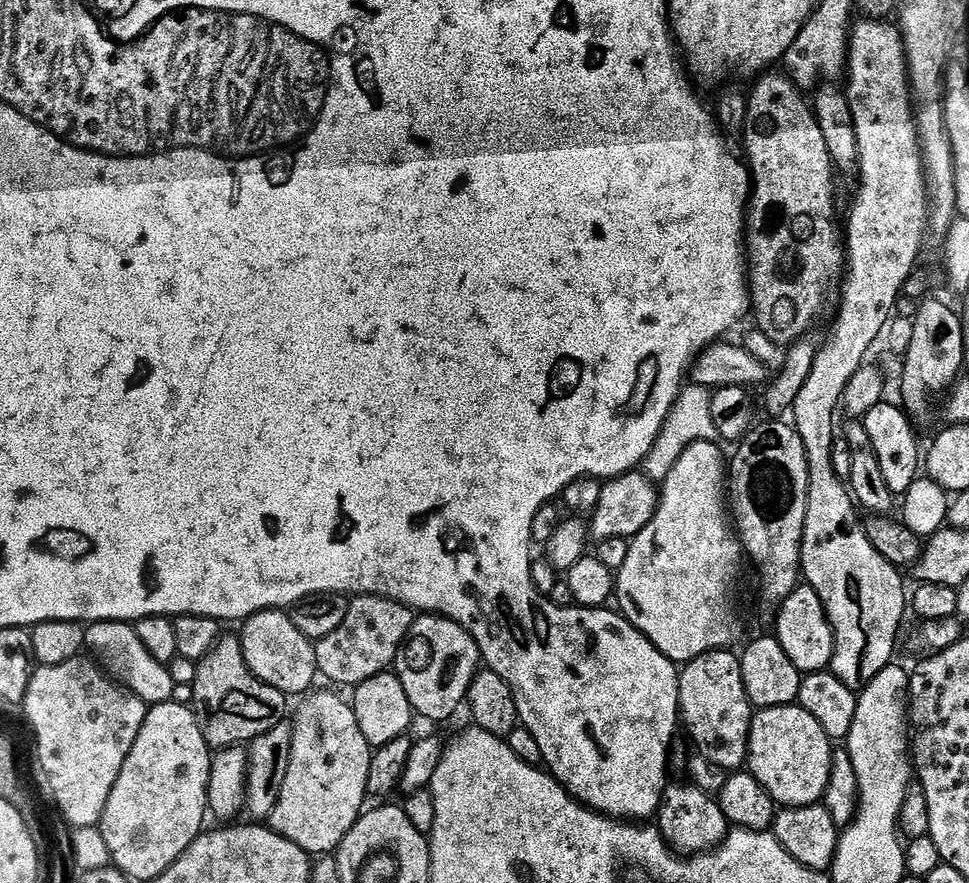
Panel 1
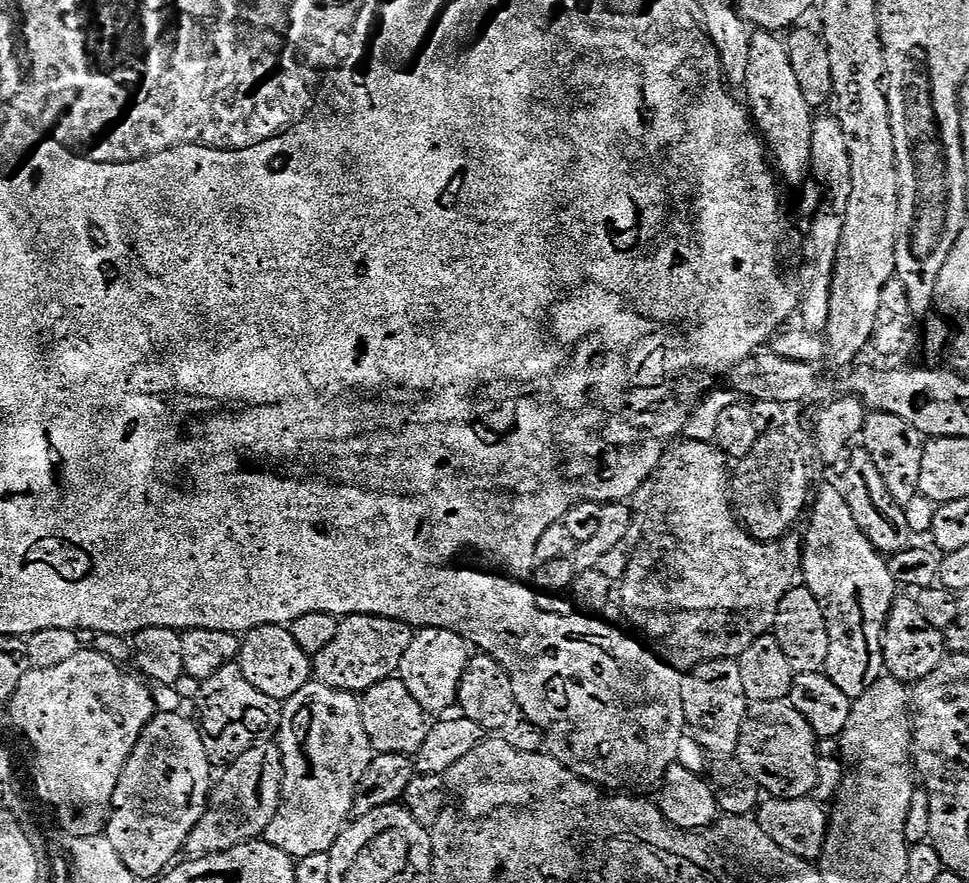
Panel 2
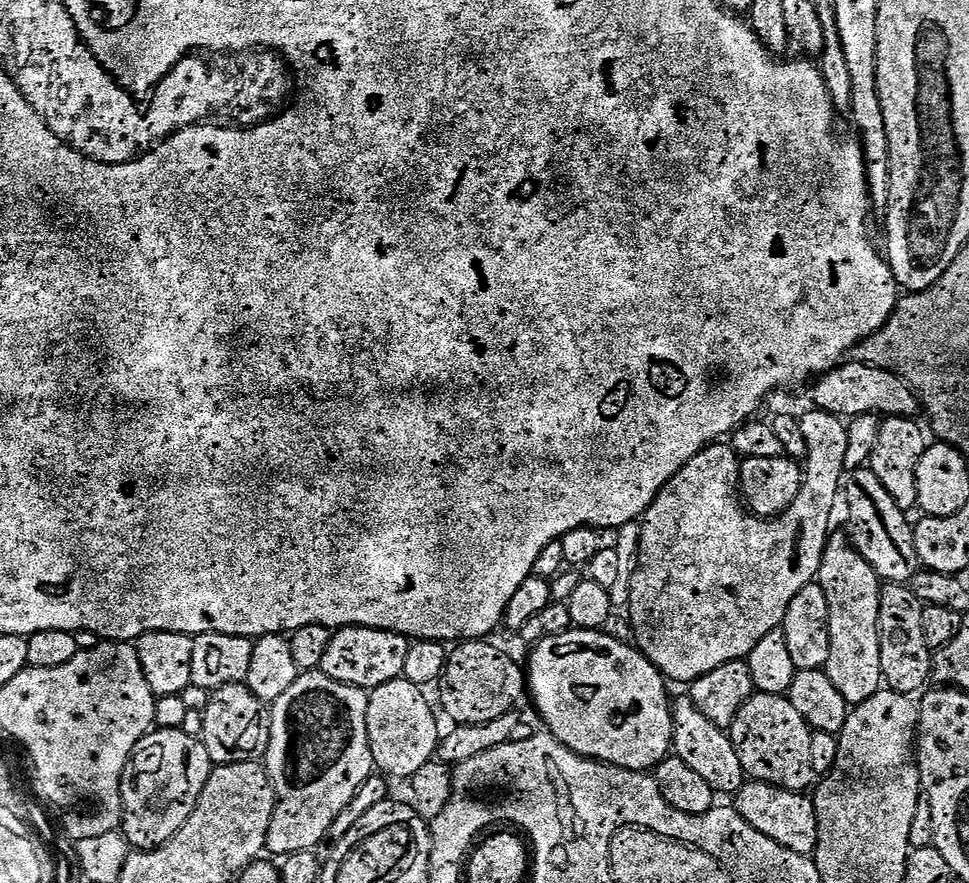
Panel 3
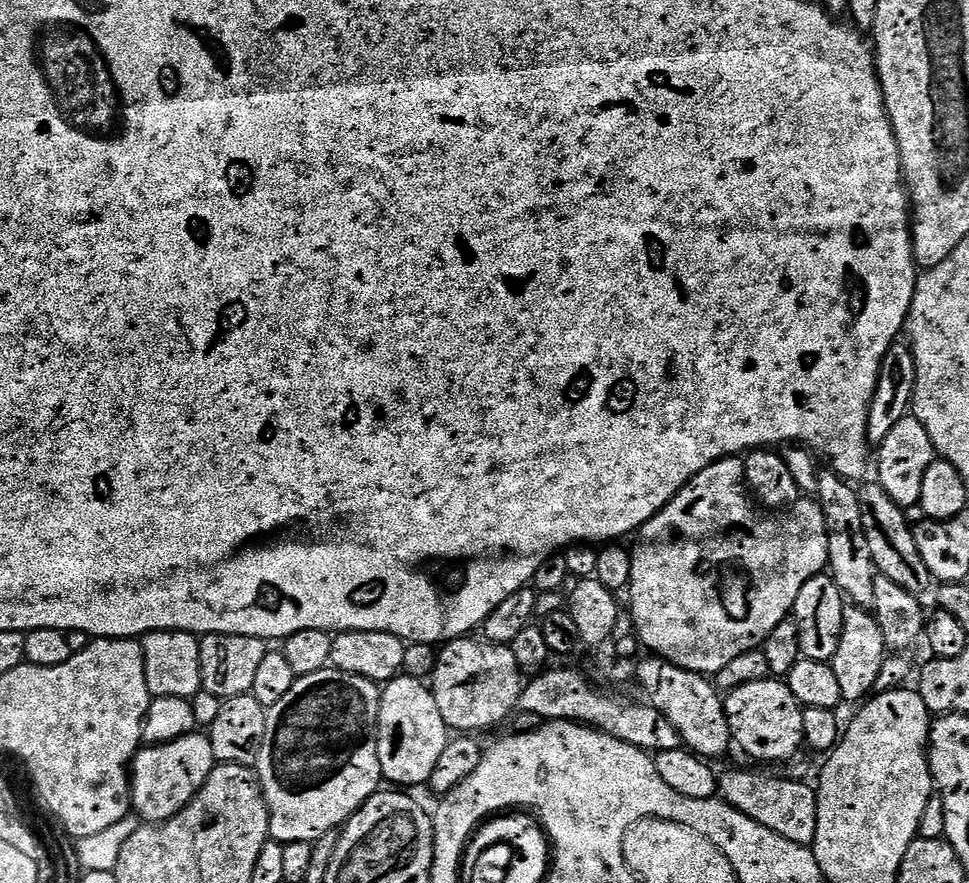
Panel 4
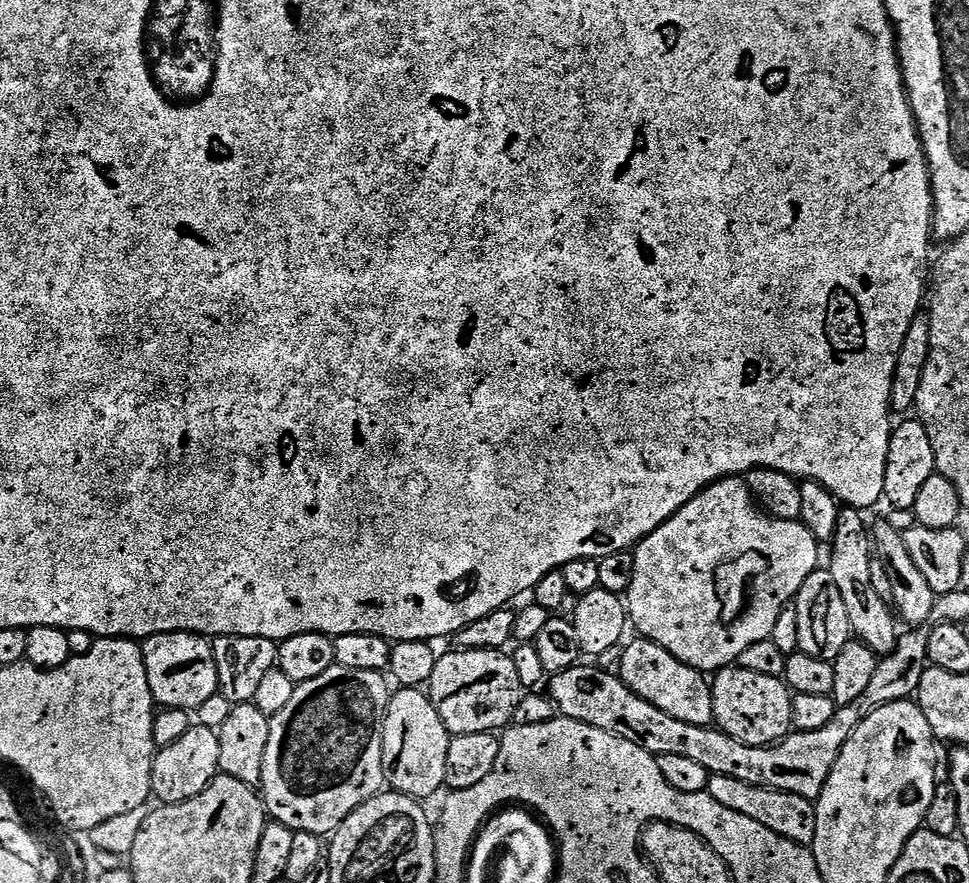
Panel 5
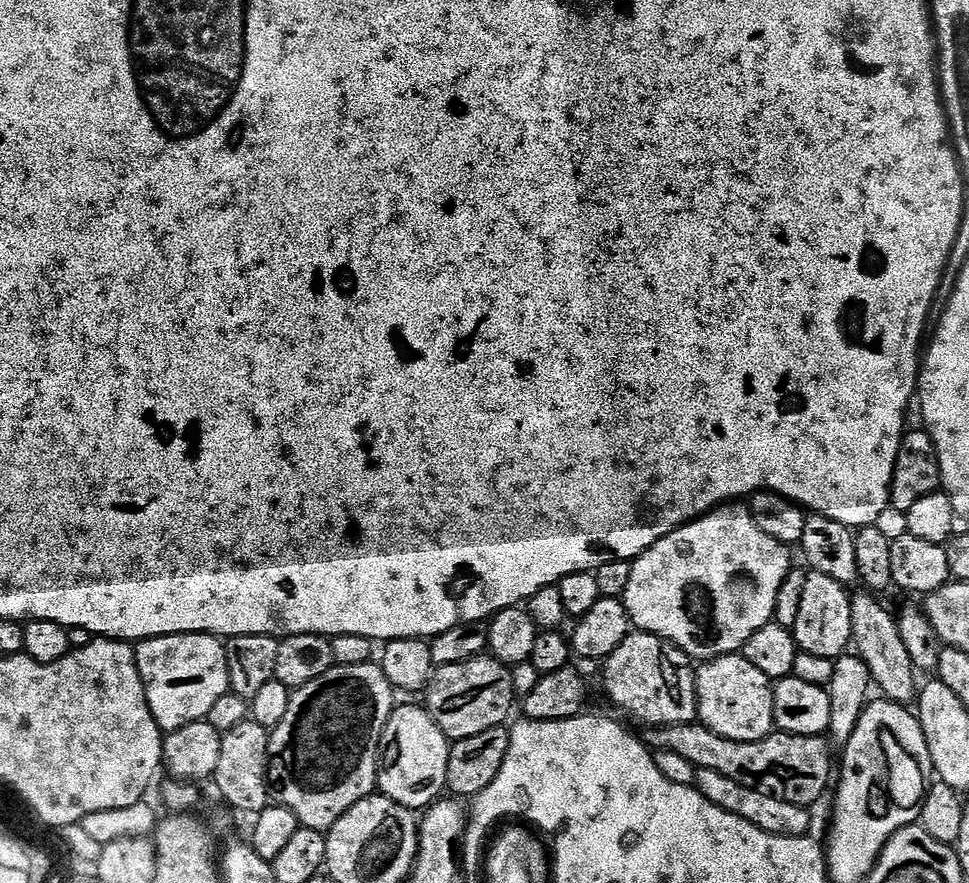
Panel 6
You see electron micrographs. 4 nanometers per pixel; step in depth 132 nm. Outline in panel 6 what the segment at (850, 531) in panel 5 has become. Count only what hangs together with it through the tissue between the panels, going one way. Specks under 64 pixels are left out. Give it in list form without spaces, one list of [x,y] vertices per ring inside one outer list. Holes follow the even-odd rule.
[[[860,590],[852,596],[850,618],[852,619],[852,644],[855,655],[866,662],[872,675],[872,683],[878,689],[879,695],[894,704],[911,705],[918,696],[918,673],[914,662],[910,662],[910,653],[902,642],[900,621],[883,604],[883,599],[877,598],[871,591]]]

